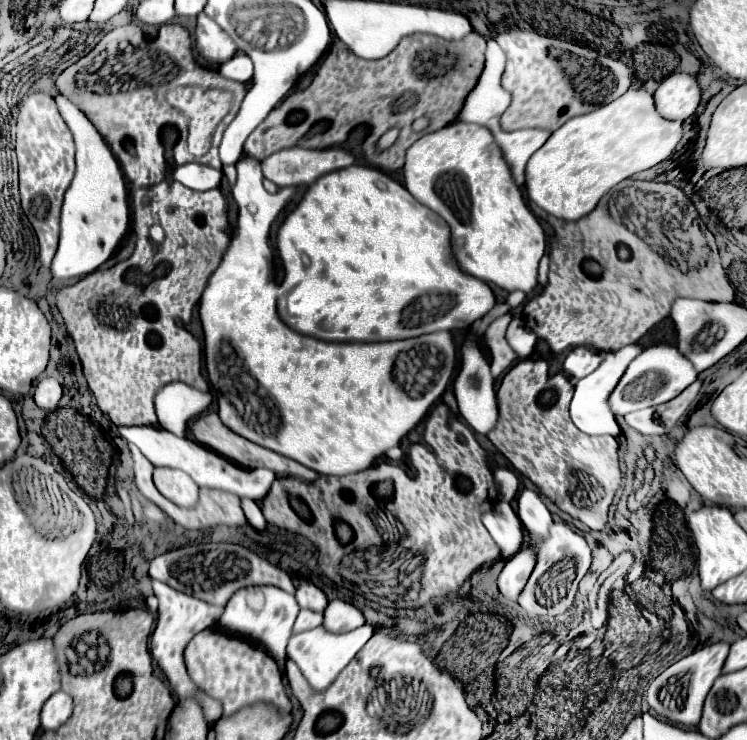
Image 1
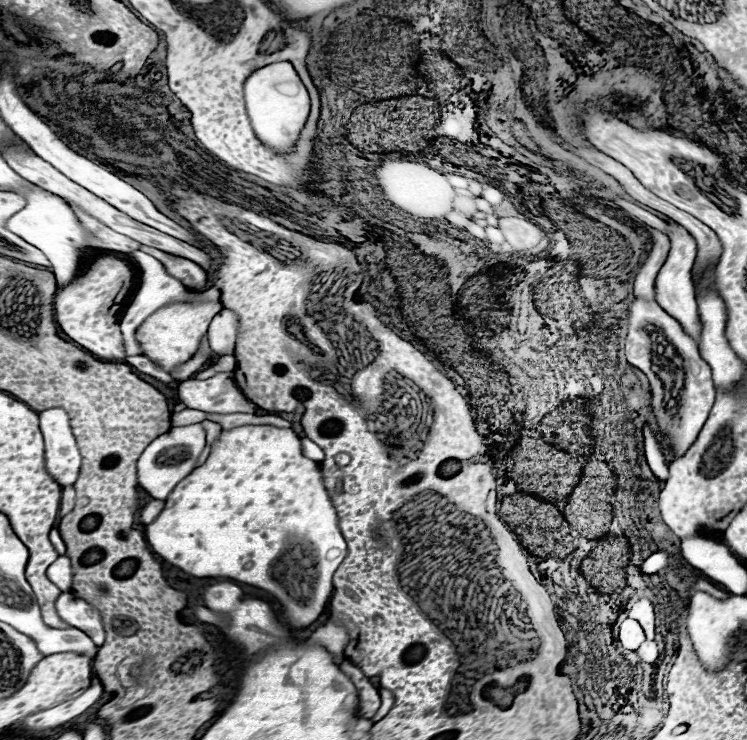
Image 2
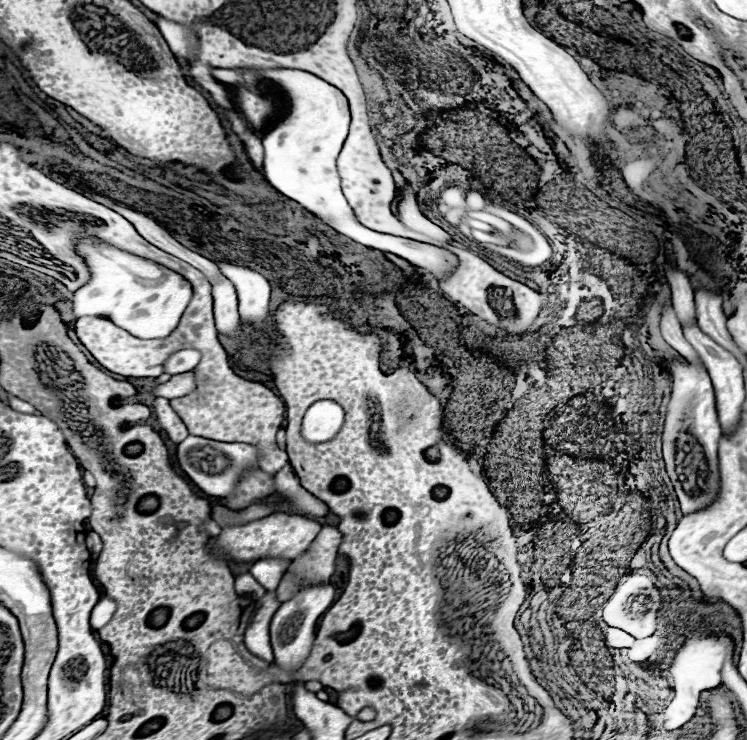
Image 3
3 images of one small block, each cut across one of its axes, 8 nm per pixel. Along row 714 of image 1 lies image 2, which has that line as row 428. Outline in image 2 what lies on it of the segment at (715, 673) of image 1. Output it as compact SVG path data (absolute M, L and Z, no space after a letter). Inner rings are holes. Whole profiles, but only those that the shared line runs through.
M640 296L626 300L626 322L626 360L648 376L658 432L666 440L674 458L678 458L696 440L714 406L716 390L712 384L712 370L700 358L696 340L690 338L672 316L662 312L654 300L644 300Z

